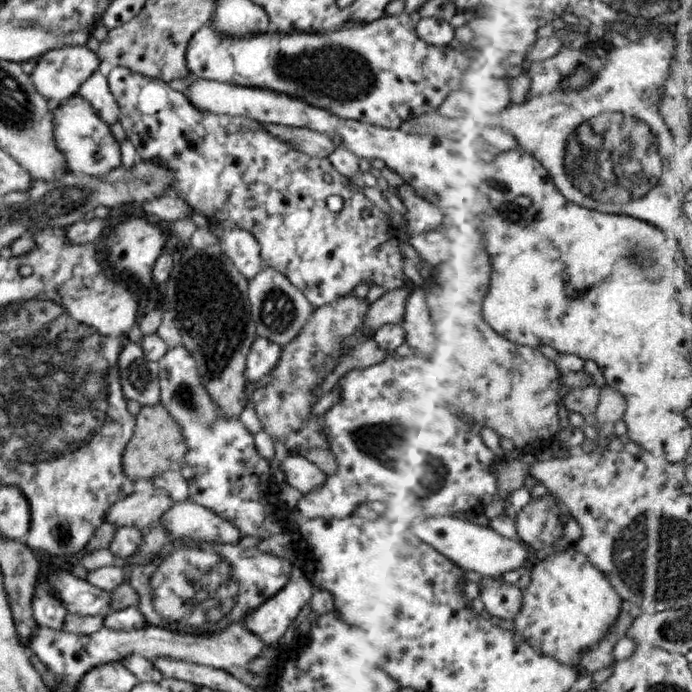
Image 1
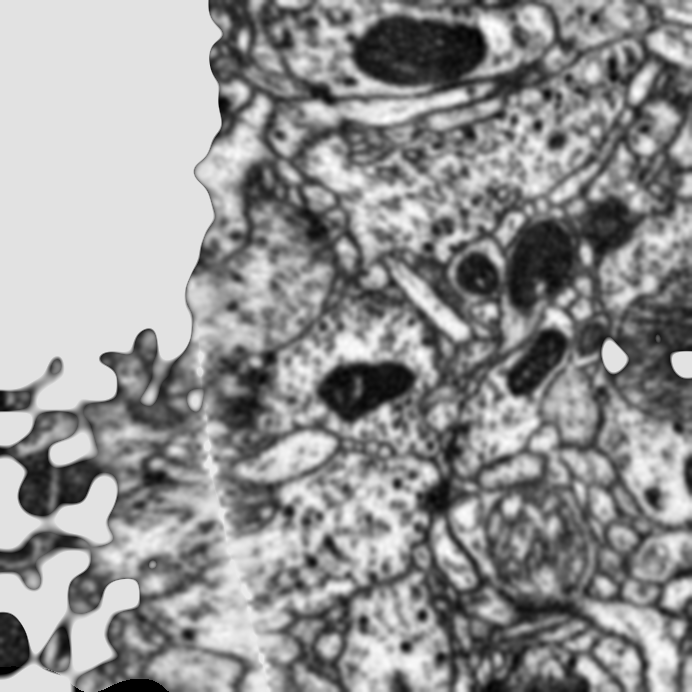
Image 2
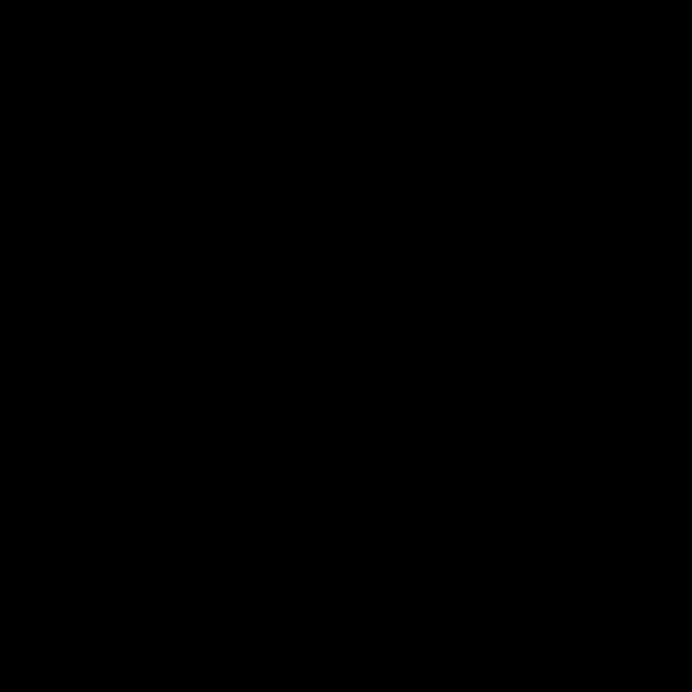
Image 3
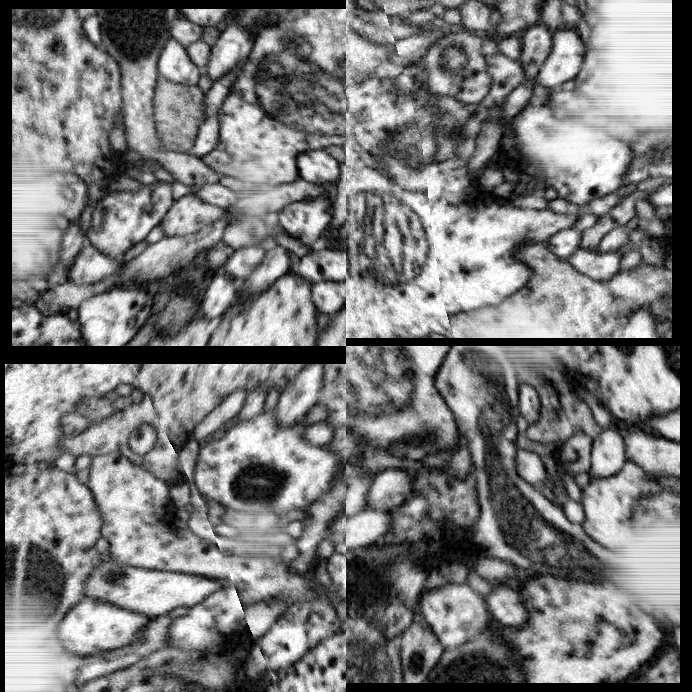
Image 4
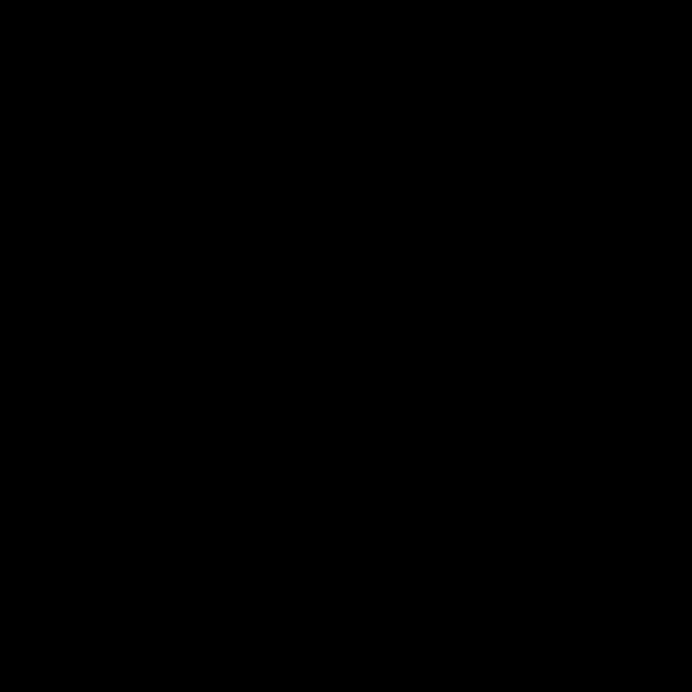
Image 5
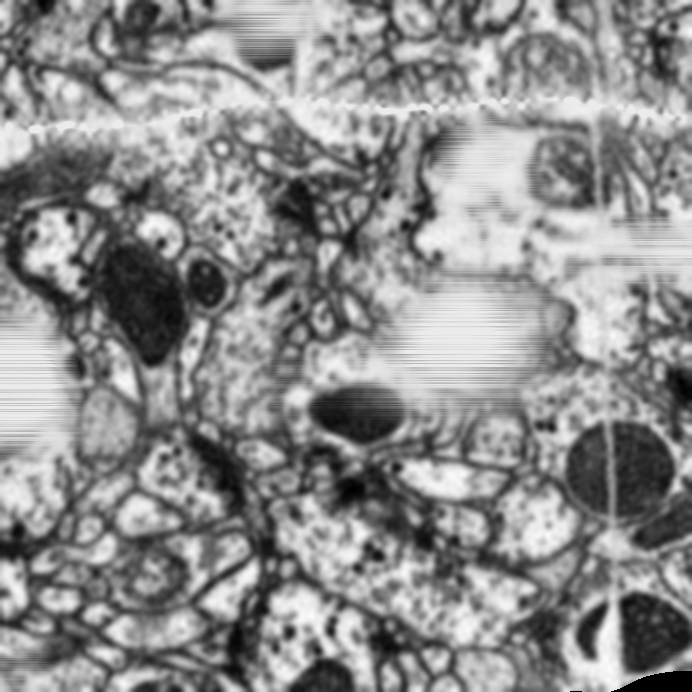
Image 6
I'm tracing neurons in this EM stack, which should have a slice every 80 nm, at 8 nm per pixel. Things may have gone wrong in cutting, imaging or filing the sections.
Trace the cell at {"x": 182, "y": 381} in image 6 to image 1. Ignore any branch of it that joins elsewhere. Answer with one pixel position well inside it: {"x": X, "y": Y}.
{"x": 262, "y": 354}

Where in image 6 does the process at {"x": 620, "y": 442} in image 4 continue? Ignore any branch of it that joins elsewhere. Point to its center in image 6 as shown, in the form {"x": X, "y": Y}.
{"x": 11, "y": 86}

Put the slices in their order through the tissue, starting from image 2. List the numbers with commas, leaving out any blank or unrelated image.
2, 1, 6, 4

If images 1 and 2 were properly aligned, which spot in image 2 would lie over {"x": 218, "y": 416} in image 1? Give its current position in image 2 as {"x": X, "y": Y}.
{"x": 516, "y": 369}

